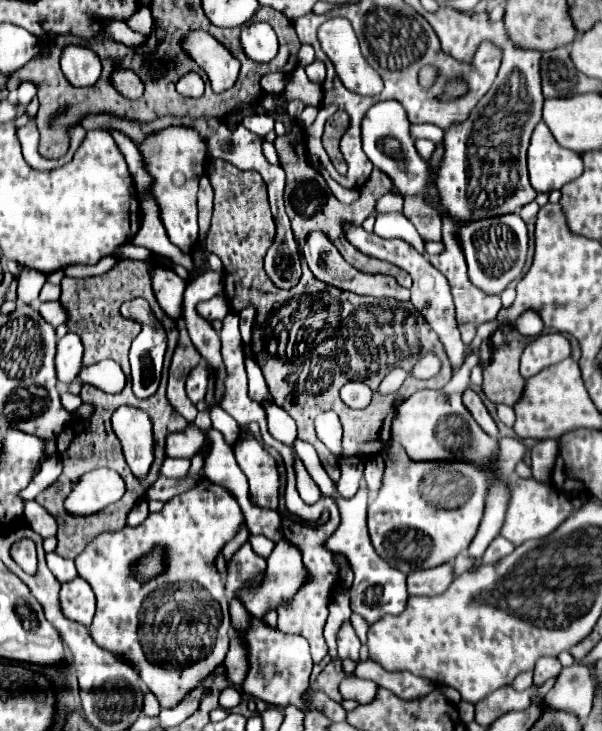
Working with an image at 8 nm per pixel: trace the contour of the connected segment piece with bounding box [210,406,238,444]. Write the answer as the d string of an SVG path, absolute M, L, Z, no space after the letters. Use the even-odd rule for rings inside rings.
M216 406L210 412L210 416L212 416L212 428L222 432L222 436L224 436L224 440L228 444L234 444L236 438L238 438L238 424L236 424L236 420L230 414L226 414L220 406Z

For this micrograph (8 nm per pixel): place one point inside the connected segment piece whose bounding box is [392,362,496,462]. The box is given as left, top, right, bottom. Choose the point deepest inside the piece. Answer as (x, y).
(439, 427)

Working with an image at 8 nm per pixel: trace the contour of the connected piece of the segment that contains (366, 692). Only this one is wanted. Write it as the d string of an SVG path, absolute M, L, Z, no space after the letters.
M344 678L340 682L340 696L342 700L358 700L360 704L368 704L376 694L376 684L362 678Z

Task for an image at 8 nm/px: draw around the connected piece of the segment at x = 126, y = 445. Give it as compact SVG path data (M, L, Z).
M120 406L112 416L112 428L122 442L124 458L132 474L136 476L136 480L146 480L154 462L154 438L150 418L138 408Z

